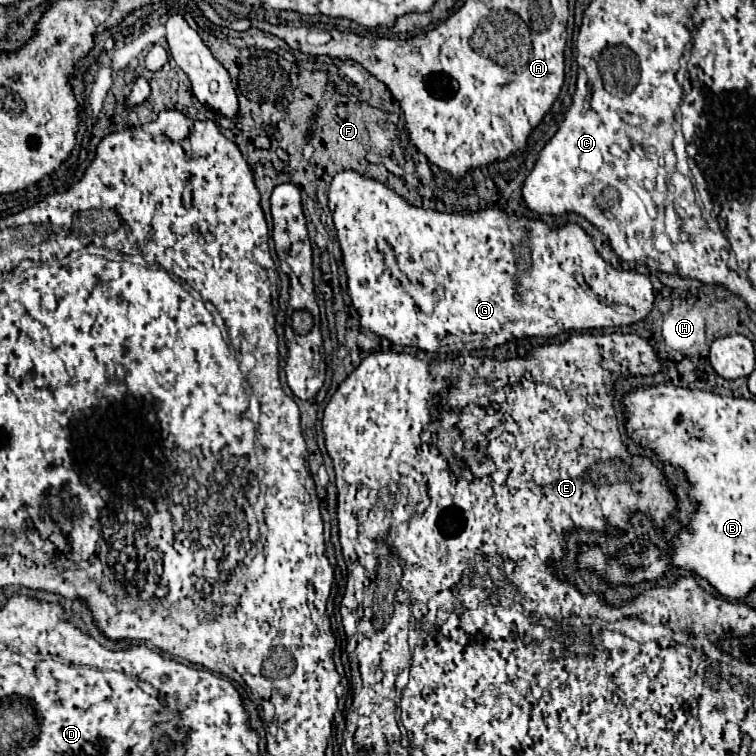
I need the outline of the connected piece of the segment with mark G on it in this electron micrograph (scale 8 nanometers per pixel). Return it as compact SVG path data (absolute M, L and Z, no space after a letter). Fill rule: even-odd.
M344 170L340 174L334 176L330 190L328 190L328 206L334 218L334 226L336 226L336 234L338 234L338 244L342 250L342 258L344 258L344 272L348 276L348 296L352 300L352 306L356 308L358 316L360 316L360 326L376 336L388 338L392 344L398 346L410 346L410 348L418 348L424 352L444 352L460 353L462 351L471 352L478 348L488 350L488 348L498 348L504 346L508 342L520 342L524 338L554 338L562 332L572 332L572 330L592 330L592 328L622 328L622 326L630 326L634 322L644 320L650 310L654 307L655 293L648 276L638 274L638 272L624 272L624 270L616 270L610 264L606 264L600 254L594 250L592 238L576 224L564 224L560 230L552 230L548 228L542 220L528 220L528 218L514 218L508 216L502 210L484 210L478 214L444 214L444 212L434 212L434 210L424 210L424 208L414 208L410 206L404 198L400 198L396 192L392 192L388 186L368 178L368 176L360 176L352 170ZM384 240L396 256L396 264L400 268L400 272L408 278L408 282L416 284L418 288L422 288L422 292L434 296L434 308L430 314L422 314L422 310L418 306L414 306L410 294L406 292L406 288L402 286L400 280L396 280L388 268L382 262L382 256L376 248L376 242ZM428 254L434 254L434 260L428 258Z

